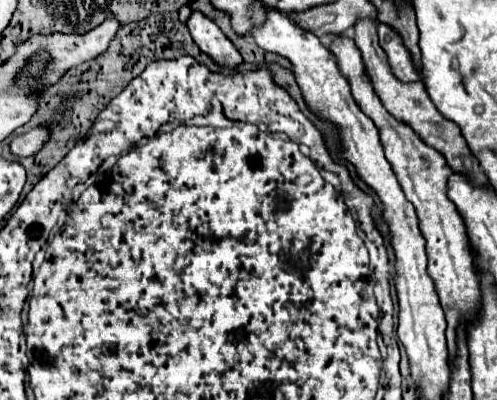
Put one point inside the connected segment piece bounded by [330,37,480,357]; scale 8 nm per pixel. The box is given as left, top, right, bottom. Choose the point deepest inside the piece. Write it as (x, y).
(421, 170)

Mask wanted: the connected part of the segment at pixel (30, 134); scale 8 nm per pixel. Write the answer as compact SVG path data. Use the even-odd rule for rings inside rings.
M40 125L40 127L32 127L30 131L18 135L12 139L10 143L10 153L18 159L24 157L32 157L36 155L36 151L40 151L40 147L44 147L44 143L48 143L50 139L50 125Z

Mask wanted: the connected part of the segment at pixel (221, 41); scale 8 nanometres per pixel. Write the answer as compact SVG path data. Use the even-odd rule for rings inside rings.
M194 11L188 19L188 29L194 39L194 43L214 59L216 65L236 69L242 63L240 53L232 45L232 41L220 31L216 23L212 23L208 17L204 17L200 11Z

